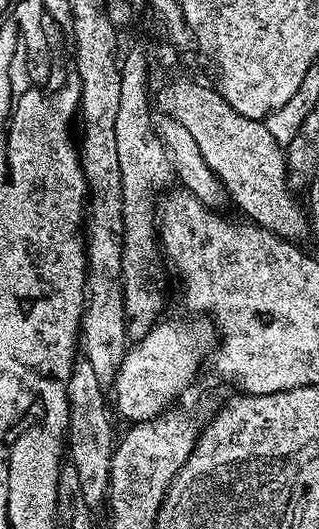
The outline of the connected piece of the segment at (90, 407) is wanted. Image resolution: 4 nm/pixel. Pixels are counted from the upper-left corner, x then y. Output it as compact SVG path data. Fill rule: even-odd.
M86 357L80 358L67 382L69 425L65 451L73 469L77 469L81 494L85 496L85 505L89 505L92 509L102 508L106 504L109 493L109 469L117 442L117 431L111 428L112 412L109 410L109 399L108 396L106 399L103 395L106 395L105 389L97 381L97 373L93 373L93 365L89 365Z

